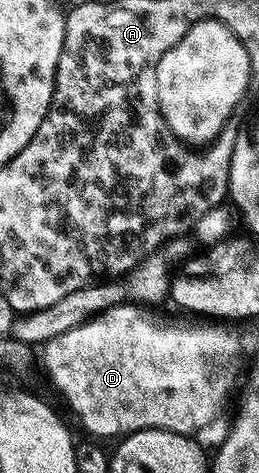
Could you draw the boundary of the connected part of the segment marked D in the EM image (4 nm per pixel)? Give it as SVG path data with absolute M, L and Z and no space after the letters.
M124 304L113 306L109 310L102 311L101 314L94 315L88 321L82 323L81 326L73 327L70 331L63 332L62 335L55 336L54 339L44 343L45 350L45 370L49 373L49 378L53 381L53 386L59 393L65 397L67 405L73 409L75 417L81 421L86 432L94 439L113 438L120 439L127 434L134 434L137 430L166 430L167 432L175 432L176 434L196 435L196 430L201 430L204 426L209 426L217 418L217 413L221 410L221 405L225 402L225 378L221 373L225 370L225 361L233 358L237 354L237 338L229 330L221 324L211 324L215 326L193 326L187 328L185 326L160 326L157 322L145 318L145 314L140 305Z

